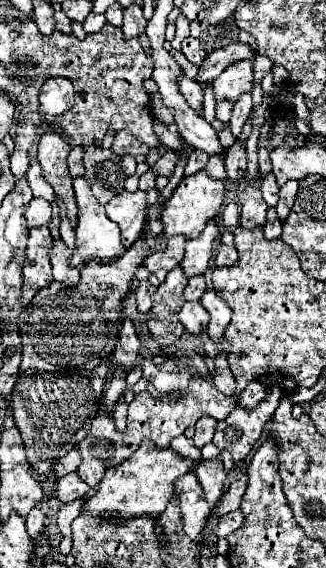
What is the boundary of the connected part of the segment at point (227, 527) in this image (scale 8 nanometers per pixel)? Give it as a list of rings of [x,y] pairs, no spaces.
[[[241,509],[223,515],[223,517],[219,519],[219,525],[217,525],[217,537],[227,537],[227,535],[233,533],[235,529],[239,529],[241,523],[243,523],[243,519],[245,519],[245,515],[243,515]]]

